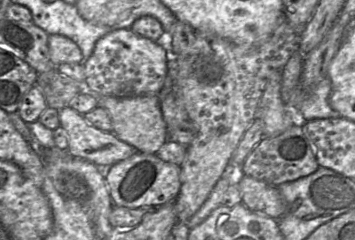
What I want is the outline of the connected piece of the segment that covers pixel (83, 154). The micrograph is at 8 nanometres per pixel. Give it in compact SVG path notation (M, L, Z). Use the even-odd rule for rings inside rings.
M70 106L59 110L60 126L67 132L67 151L75 158L80 158L95 164L97 167L110 167L122 160L133 156L137 150L128 143L120 140L113 132L102 131L86 121Z

